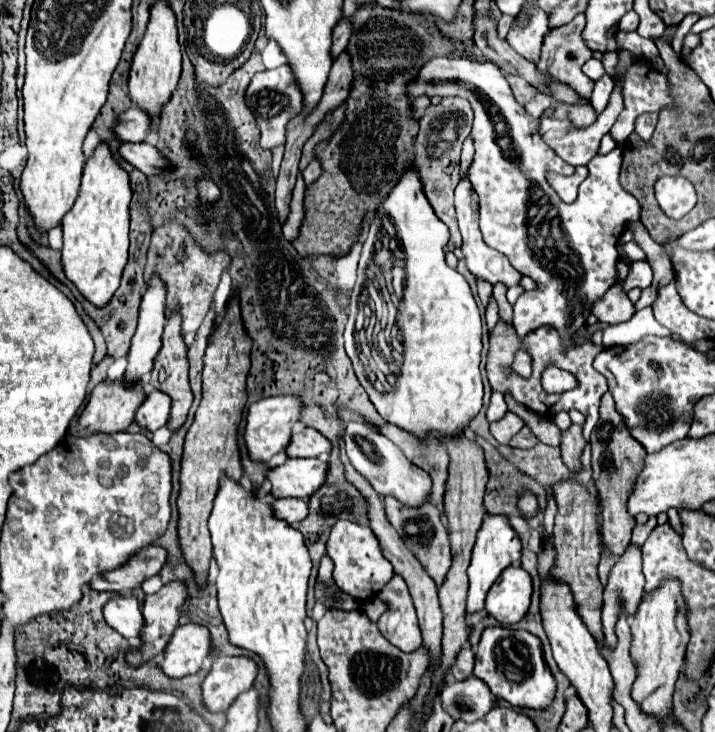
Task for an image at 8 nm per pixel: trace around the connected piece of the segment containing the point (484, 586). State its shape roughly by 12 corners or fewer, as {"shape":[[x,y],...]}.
{"shape":[[487,514],[467,570],[467,612],[521,560],[511,520]]}

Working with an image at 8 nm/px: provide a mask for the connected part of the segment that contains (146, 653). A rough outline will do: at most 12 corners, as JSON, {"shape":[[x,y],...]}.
{"shape":[[179,580],[145,596],[145,648],[131,664],[165,650],[179,626],[187,586]]}

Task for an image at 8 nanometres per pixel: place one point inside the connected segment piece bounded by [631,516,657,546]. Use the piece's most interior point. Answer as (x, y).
(641, 531)

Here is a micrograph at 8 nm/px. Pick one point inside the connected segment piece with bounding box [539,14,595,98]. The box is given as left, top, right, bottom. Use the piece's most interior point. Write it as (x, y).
(564, 52)

